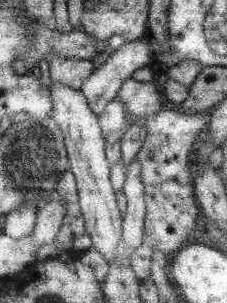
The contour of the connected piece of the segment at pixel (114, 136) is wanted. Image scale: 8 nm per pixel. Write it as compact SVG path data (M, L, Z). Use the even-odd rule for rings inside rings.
M116 98L106 105L103 113L98 114L99 125L105 136L106 159L111 167L122 160L121 139L130 124L125 119L125 108Z

